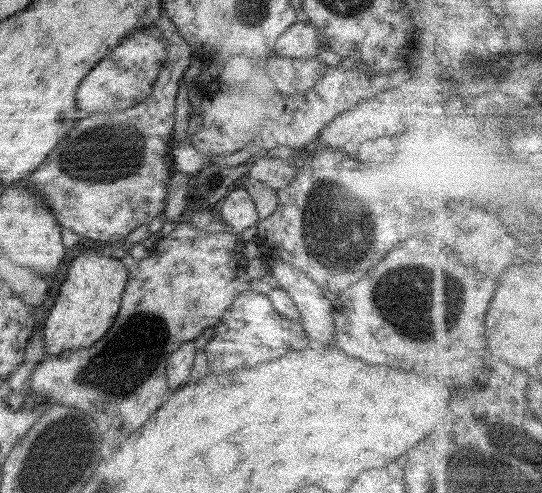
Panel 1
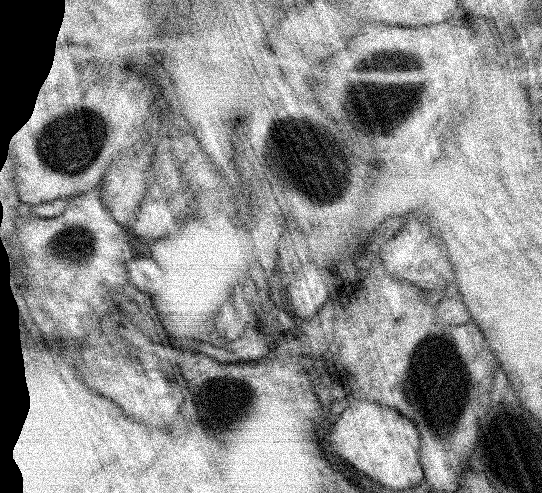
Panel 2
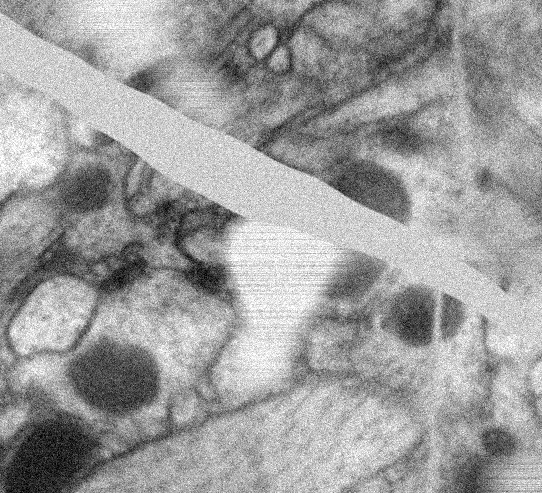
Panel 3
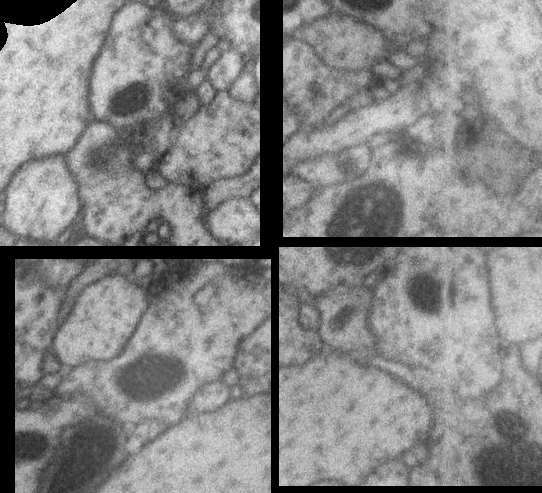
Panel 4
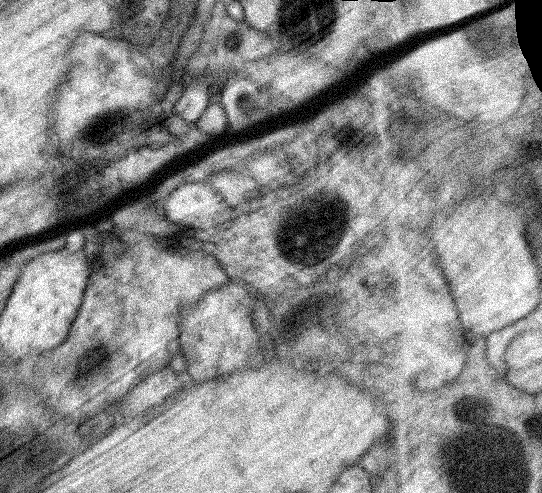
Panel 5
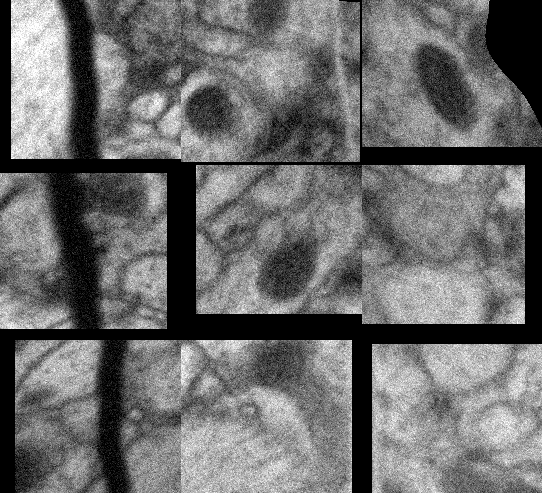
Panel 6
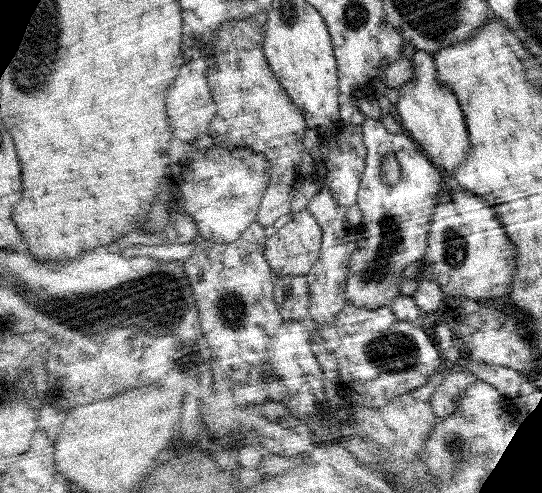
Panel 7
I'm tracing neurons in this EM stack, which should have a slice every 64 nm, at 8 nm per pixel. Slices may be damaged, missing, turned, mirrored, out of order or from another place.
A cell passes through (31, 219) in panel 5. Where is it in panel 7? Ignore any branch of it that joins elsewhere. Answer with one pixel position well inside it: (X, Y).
(431, 113)

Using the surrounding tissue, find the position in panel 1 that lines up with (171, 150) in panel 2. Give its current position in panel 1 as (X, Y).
(333, 84)

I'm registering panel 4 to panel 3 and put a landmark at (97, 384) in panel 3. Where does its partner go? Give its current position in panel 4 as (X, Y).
(135, 384)

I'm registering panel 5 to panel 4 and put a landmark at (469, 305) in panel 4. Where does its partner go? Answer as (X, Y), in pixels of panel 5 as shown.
(429, 298)

